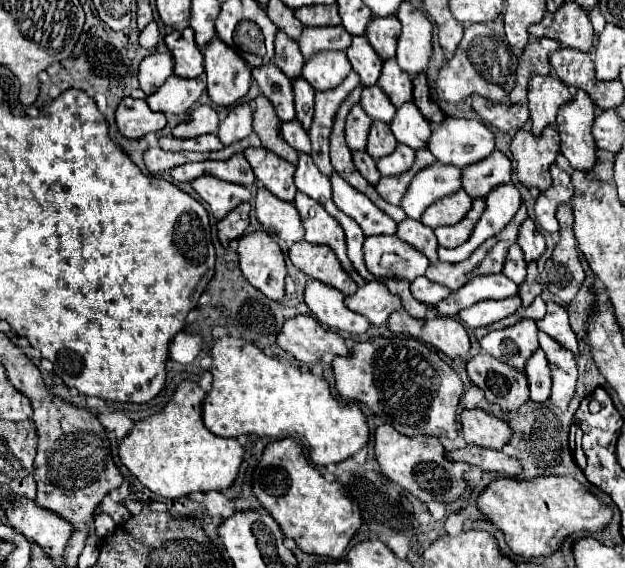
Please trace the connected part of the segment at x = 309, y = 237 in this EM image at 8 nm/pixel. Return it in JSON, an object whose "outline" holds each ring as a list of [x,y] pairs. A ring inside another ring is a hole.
{"outline":[[[297,191],[293,205],[297,207],[301,219],[303,219],[303,227],[305,227],[305,241],[311,241],[315,245],[329,245],[337,259],[341,261],[343,269],[355,279],[355,283],[359,287],[365,285],[365,281],[361,279],[361,275],[355,271],[355,267],[351,265],[351,261],[347,259],[347,247],[345,247],[345,235],[341,225],[311,197],[307,197],[305,193]]]}

